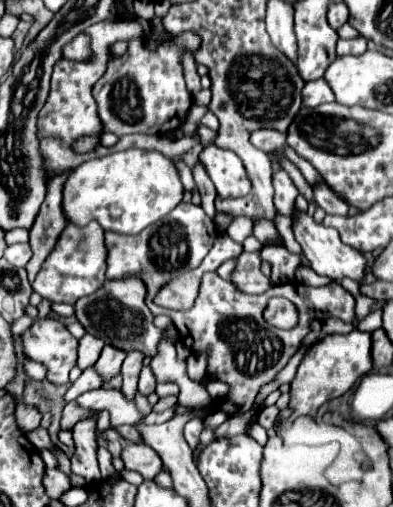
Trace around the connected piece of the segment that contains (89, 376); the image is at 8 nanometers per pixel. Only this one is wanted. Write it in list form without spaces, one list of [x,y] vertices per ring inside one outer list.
[[[90,366],[90,368],[86,368],[86,370],[82,372],[82,376],[80,376],[76,382],[72,382],[72,386],[68,388],[68,392],[66,392],[66,402],[72,402],[72,400],[76,400],[82,392],[88,392],[88,390],[94,390],[94,388],[100,388],[100,386],[102,386],[102,378],[98,376],[96,368]]]

